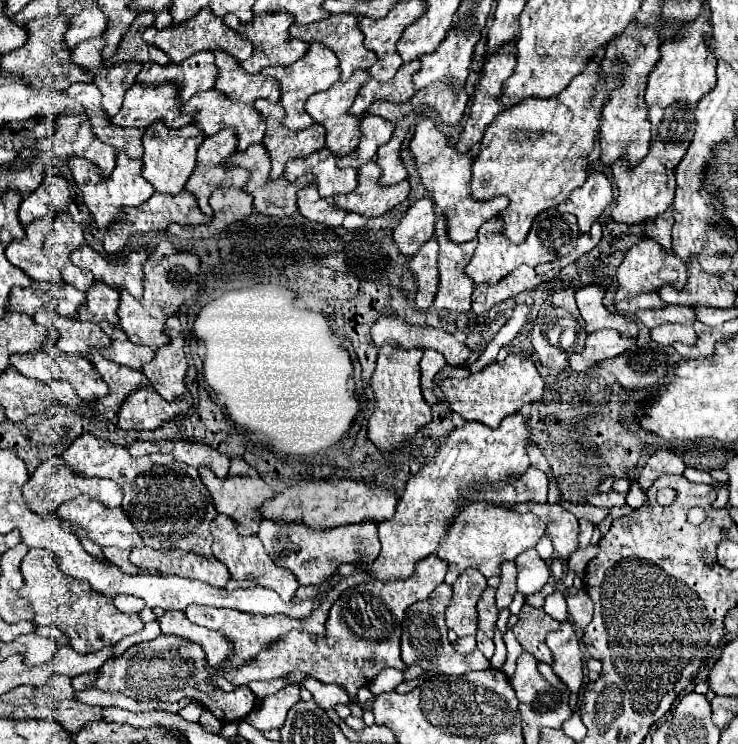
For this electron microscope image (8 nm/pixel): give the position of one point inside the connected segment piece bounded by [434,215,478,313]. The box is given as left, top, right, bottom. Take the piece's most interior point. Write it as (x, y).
(455, 288)

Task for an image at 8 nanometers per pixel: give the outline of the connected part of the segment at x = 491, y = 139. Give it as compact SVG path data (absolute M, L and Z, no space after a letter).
M592 57L586 69L578 77L574 77L570 85L564 91L560 91L556 97L550 97L550 99L528 97L516 103L514 107L504 109L486 129L480 141L476 161L472 165L472 195L474 199L480 199L480 201L494 199L498 195L510 197L510 205L502 213L504 231L510 241L522 243L538 213L564 203L570 197L570 193L586 181L588 155L594 149L594 135L596 135L596 129L600 127L598 117L606 99L604 83L606 79L602 77L600 63L596 61L596 57Z

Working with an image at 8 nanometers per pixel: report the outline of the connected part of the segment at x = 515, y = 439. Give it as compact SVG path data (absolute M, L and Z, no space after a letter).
M522 413L508 415L496 429L490 429L478 421L470 421L464 427L450 431L440 443L436 457L428 459L418 473L408 477L394 517L378 523L382 551L378 561L366 567L370 577L380 581L410 577L414 573L416 561L436 553L446 529L450 527L450 519L470 503L468 499L460 497L460 489L474 481L500 481L506 475L524 473L530 467L526 453L530 443L532 427Z

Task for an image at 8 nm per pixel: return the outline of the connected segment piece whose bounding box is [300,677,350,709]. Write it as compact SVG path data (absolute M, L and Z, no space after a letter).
M306 677L300 687L308 689L312 693L314 701L318 701L318 705L322 705L324 709L334 709L336 705L350 705L350 697L346 695L344 687L340 687L340 685L326 685L312 677Z

